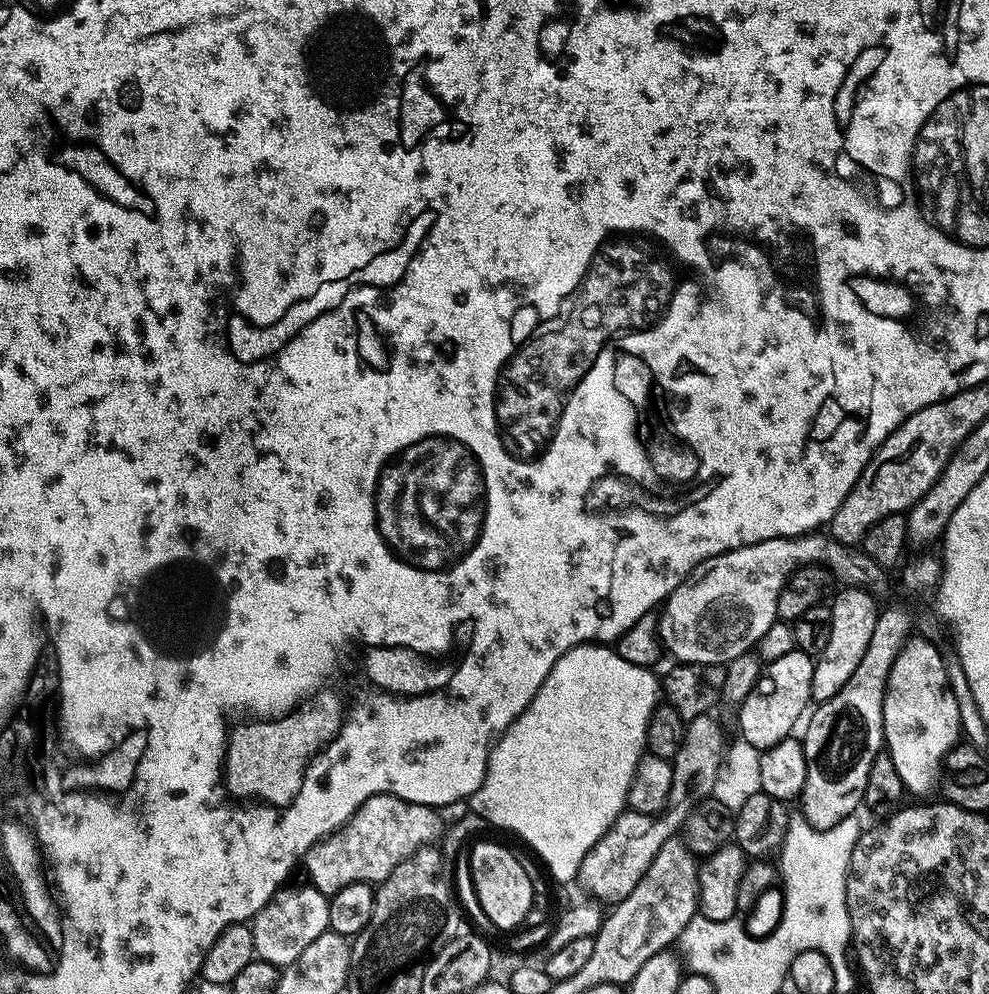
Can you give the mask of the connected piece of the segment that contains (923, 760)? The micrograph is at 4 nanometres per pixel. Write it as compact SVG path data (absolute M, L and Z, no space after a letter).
M917 634L909 635L900 648L898 658L894 658L894 666L890 666L890 678L884 691L884 743L892 755L894 770L898 770L898 778L902 778L909 793L931 790L936 775L939 772L941 775L947 752L956 746L961 736L958 705L948 689L941 655L930 641Z

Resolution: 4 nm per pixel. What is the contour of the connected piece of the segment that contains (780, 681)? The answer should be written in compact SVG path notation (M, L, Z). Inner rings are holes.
M794 650L790 654L782 654L782 658L767 661L763 665L761 678L754 686L754 690L738 705L739 739L745 740L759 750L789 739L795 733L792 731L795 730L796 723L798 728L802 717L809 711L813 678L814 660L805 652Z

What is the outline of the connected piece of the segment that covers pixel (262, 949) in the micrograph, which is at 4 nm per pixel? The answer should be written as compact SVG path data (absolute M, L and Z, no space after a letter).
M285 886L274 893L270 902L266 902L266 906L262 906L262 910L258 910L258 914L250 921L256 956L268 964L277 966L294 962L314 938L329 931L328 901L329 897L322 895L317 888L311 886L305 888Z

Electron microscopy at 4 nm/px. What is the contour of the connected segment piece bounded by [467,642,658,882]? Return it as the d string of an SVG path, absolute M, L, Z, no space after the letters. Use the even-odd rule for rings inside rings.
M596 642L579 644L578 647L571 648L569 652L562 654L562 658L554 662L550 674L546 674L546 680L542 682L542 686L534 694L534 698L524 712L509 725L505 732L499 733L498 739L493 743L488 753L488 765L486 774L482 778L482 786L478 786L476 793L467 799L471 815L481 816L486 823L493 824L496 828L505 828L506 831L521 836L533 848L528 847L538 857L539 863L543 865L552 880L554 878L575 881L587 852L608 832L620 813L625 811L630 782L634 778L641 756L646 752L650 714L658 703L658 676L654 673L652 668L634 666L634 662L626 662L626 658L622 658L611 647L601 646Z

